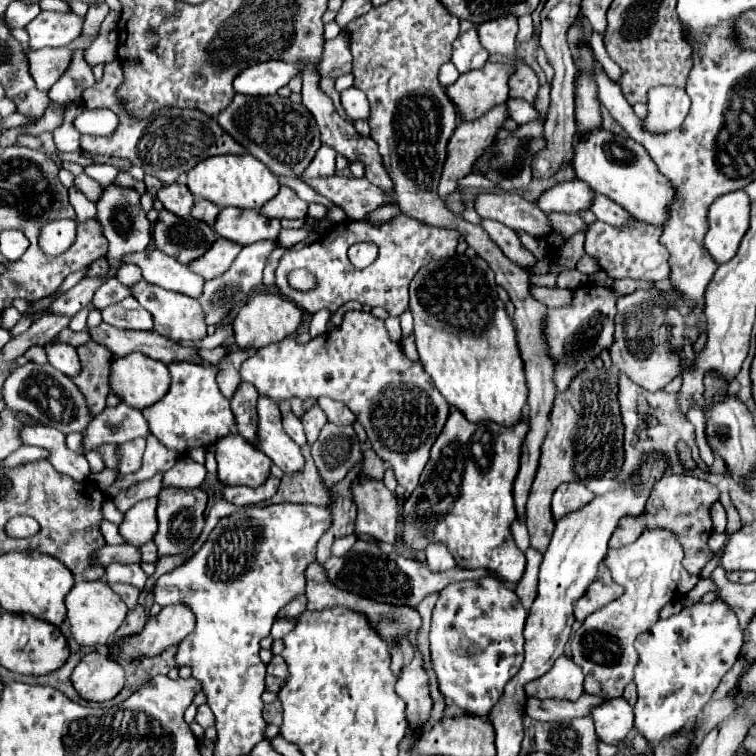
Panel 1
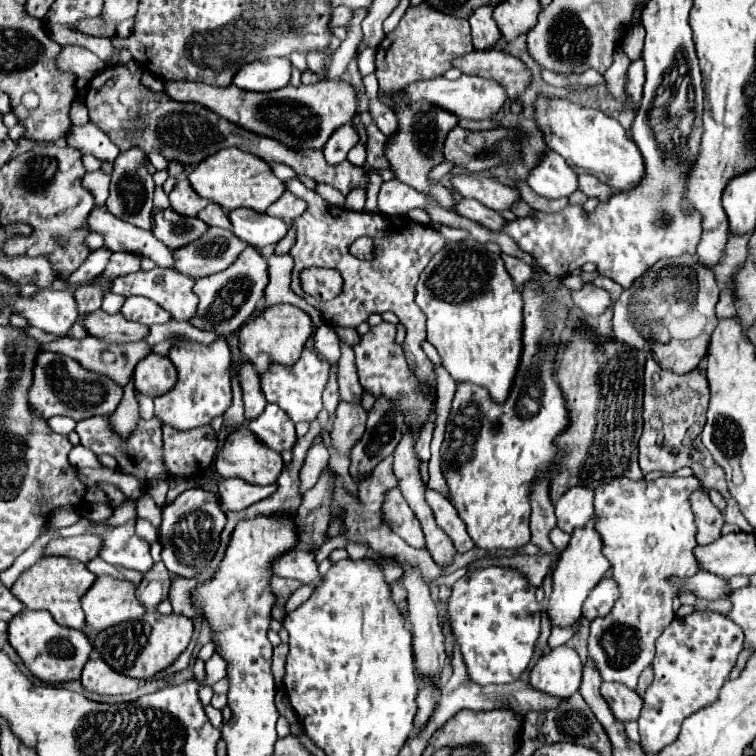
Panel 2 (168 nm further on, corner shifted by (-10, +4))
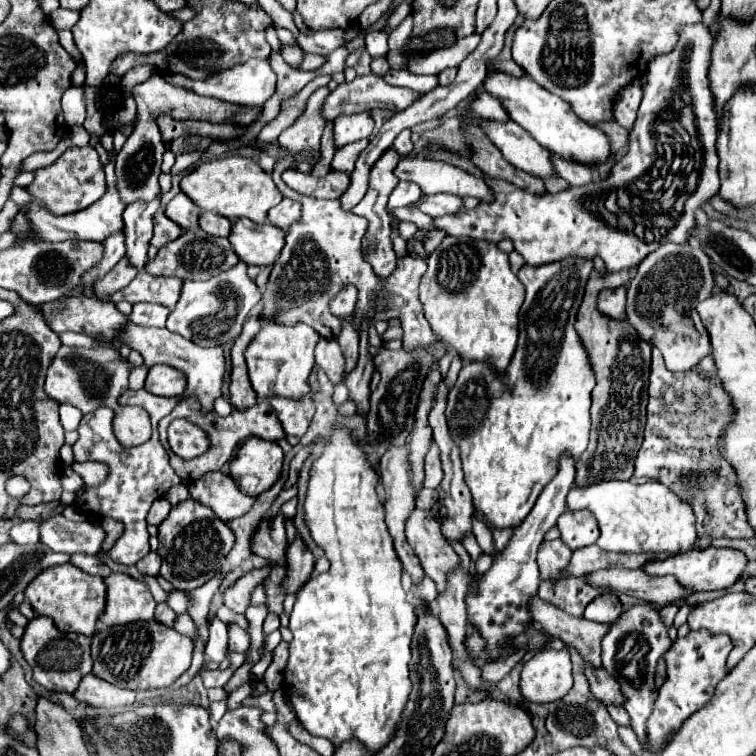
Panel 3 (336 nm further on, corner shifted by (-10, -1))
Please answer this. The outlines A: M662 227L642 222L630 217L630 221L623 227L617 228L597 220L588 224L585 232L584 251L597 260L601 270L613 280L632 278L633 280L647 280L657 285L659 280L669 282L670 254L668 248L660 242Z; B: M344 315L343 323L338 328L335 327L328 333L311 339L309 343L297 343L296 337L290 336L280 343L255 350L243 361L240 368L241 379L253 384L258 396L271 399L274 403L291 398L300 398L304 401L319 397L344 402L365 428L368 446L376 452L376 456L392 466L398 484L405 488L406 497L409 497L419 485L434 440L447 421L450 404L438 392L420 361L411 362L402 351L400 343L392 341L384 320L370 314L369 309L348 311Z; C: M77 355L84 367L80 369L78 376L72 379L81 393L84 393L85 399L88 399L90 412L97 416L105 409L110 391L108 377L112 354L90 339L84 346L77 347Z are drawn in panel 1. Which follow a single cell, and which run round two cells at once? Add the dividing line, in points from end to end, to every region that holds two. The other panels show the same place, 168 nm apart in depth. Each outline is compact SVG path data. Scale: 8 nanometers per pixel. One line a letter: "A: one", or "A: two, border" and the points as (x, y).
A: one
B: one
C: one

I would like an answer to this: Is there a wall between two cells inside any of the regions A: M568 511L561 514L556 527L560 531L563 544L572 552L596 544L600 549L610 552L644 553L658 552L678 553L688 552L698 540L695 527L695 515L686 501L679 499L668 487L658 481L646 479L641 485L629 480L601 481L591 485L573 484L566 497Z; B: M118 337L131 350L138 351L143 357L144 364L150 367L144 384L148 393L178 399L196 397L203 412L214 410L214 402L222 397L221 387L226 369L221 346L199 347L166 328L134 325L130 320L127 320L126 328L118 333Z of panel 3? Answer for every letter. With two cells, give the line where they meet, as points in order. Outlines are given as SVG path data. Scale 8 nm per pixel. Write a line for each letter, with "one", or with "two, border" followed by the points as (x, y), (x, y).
A: two, border (568, 511), (586, 510), (594, 518), (599, 531), (596, 543)
B: two, border (149, 366), (156, 363), (169, 364), (178, 368), (184, 374), (186, 386), (180, 398)

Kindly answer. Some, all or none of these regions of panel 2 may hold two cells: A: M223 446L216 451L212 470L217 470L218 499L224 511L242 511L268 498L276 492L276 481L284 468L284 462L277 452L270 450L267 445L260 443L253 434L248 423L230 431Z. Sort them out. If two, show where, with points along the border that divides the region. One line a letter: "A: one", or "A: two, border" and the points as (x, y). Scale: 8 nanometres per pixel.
A: two, border (219, 478), (239, 477), (248, 483), (258, 485), (275, 484)

